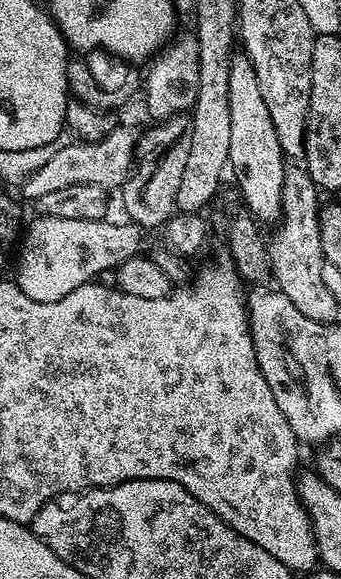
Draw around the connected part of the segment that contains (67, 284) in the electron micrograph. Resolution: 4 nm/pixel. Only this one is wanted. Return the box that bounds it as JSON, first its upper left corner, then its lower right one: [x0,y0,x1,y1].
[16,216,144,303]

